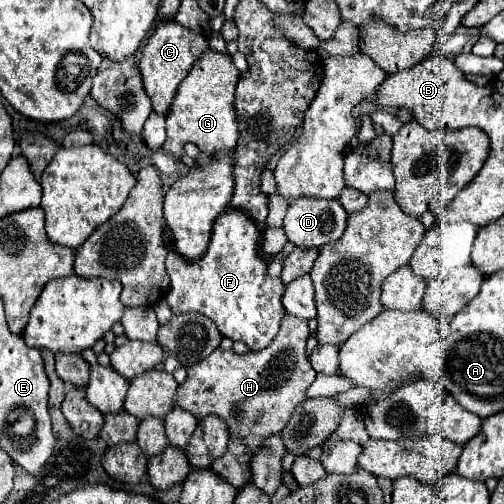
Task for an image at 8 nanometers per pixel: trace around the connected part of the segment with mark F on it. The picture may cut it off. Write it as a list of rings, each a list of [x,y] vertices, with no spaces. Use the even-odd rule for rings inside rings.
[[[228,208],[214,224],[212,240],[206,254],[196,260],[184,260],[170,252],[166,270],[170,276],[170,292],[166,302],[174,314],[198,312],[212,318],[220,332],[230,340],[244,342],[250,350],[264,348],[276,336],[280,320],[286,314],[282,304],[284,284],[280,278],[266,278],[266,260],[260,254],[260,228],[236,208]]]

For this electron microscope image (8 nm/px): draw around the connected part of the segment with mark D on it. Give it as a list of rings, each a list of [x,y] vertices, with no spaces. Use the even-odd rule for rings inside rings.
[[[302,198],[288,206],[288,214],[284,218],[286,238],[298,248],[316,248],[320,250],[324,244],[338,240],[344,234],[348,214],[342,212],[342,204],[338,200],[310,200]]]

